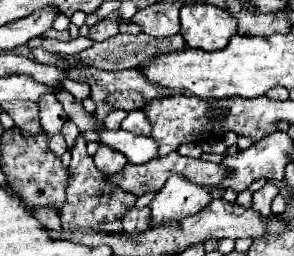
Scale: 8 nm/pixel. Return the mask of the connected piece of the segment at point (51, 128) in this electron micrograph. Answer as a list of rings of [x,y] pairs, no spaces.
[[[46,94],[46,96],[38,102],[38,106],[40,106],[42,130],[44,130],[46,134],[50,134],[50,136],[60,134],[62,124],[66,122],[66,114],[64,114],[62,104],[58,104],[58,98]]]

